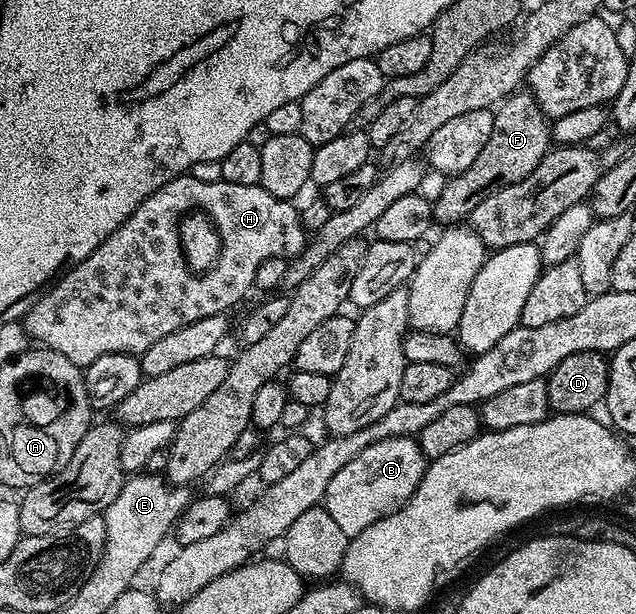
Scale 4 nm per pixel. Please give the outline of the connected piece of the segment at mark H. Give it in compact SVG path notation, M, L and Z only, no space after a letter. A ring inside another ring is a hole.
M189 175L172 179L164 187L160 187L155 193L148 195L148 199L144 199L144 203L140 203L140 207L136 207L136 211L132 216L119 229L112 231L112 235L108 235L108 239L104 239L104 243L100 243L100 247L96 247L96 251L92 251L92 255L88 255L88 259L84 259L78 265L69 266L33 302L35 305L27 311L26 317L24 316L26 331L39 346L55 349L57 353L64 355L64 359L72 359L72 363L76 363L80 367L90 365L96 359L100 359L100 355L112 355L113 353L140 355L144 351L148 351L148 347L152 347L152 343L164 339L164 335L172 335L172 331L180 331L180 327L188 327L188 323L196 323L196 319L208 319L208 315L230 311L230 308L246 292L251 292L254 289L256 267L260 267L260 263L264 263L273 257L289 259L297 256L307 243L308 231L302 226L302 215L299 206L297 204L294 206L294 204L293 200L278 200L276 195L272 195L261 185L241 185L240 183L228 183L223 180L216 183L200 183L200 179ZM186 257L190 261L202 261L205 257L210 261L214 261L218 257L218 262L211 269L204 270L203 273L193 273L190 270L189 263L186 262Z

